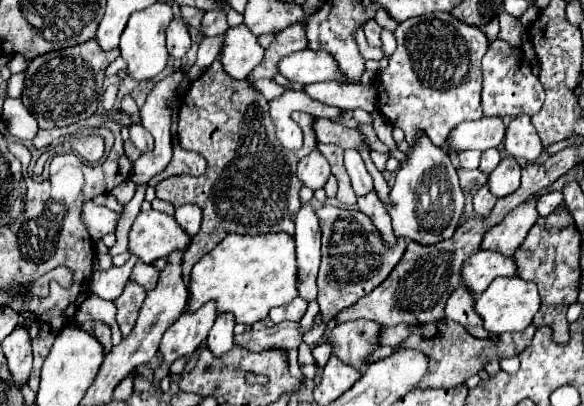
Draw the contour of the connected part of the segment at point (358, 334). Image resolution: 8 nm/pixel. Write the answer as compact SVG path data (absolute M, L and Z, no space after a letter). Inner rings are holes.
M354 320L354 322L344 322L334 326L322 340L320 344L330 344L332 354L338 356L342 362L356 366L356 368L366 368L366 356L380 348L378 346L378 332L380 324L372 320Z

